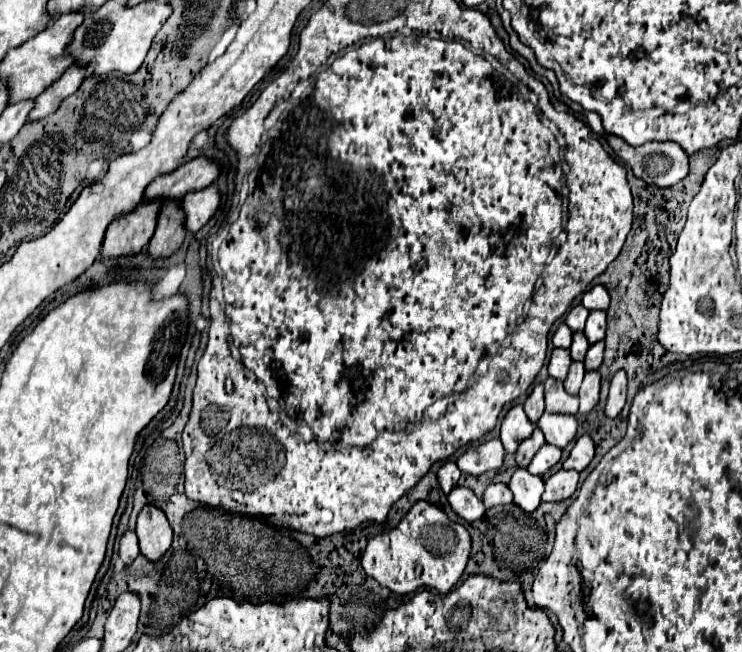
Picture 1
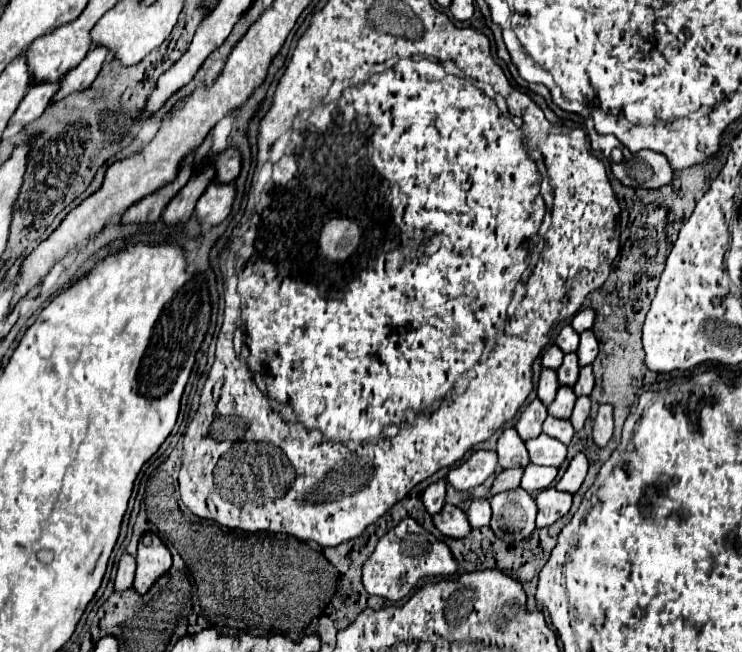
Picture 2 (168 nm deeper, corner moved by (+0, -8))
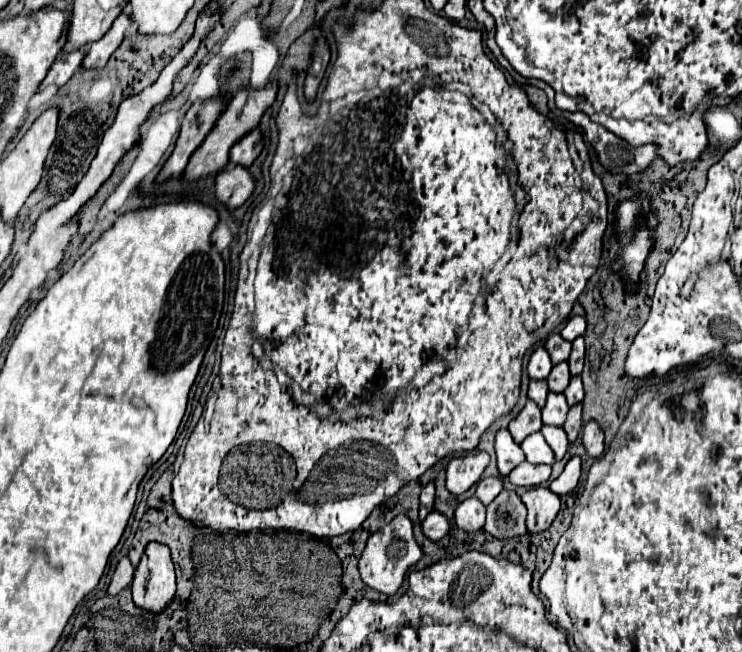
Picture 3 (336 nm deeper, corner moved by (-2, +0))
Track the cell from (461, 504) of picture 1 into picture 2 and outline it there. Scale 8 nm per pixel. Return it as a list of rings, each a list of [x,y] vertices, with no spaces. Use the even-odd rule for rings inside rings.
[[[444,505],[442,511],[438,515],[434,515],[432,519],[434,519],[436,529],[442,535],[452,537],[452,539],[462,539],[472,531],[472,527],[468,525],[466,513],[460,511],[458,507],[454,507],[454,505]]]

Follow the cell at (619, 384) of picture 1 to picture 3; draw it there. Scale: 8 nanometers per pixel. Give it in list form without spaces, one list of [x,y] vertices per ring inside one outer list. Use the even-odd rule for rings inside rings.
[[[594,419],[584,425],[582,443],[586,447],[586,455],[590,455],[594,459],[598,459],[604,453],[604,431],[600,429],[600,425]]]

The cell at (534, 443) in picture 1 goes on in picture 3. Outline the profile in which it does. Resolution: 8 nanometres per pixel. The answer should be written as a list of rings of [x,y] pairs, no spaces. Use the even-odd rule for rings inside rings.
[[[486,477],[486,479],[482,479],[482,481],[478,483],[474,495],[476,495],[484,505],[488,505],[502,489],[504,489],[502,477]]]

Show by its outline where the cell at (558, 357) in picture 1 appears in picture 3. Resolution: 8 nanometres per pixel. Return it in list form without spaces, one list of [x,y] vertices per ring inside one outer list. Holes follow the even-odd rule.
[[[546,379],[530,381],[528,397],[530,397],[532,401],[536,401],[540,407],[544,407],[544,403],[546,403],[546,397],[548,397],[548,383],[546,383]]]

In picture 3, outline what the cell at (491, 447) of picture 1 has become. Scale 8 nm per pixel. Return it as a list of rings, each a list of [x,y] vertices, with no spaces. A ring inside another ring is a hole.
[[[486,451],[468,453],[462,457],[454,457],[446,467],[446,487],[454,495],[462,495],[468,491],[488,467],[490,455]]]

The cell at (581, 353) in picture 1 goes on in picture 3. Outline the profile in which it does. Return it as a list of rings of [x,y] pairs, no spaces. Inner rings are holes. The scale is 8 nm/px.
[[[562,361],[558,365],[554,365],[552,373],[548,375],[548,387],[554,393],[562,393],[570,383],[570,369],[568,369],[568,361]]]

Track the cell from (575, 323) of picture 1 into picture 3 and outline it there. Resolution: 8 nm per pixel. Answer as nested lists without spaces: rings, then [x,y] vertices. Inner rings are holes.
[[[552,333],[546,341],[544,341],[544,347],[548,349],[550,357],[552,357],[552,363],[560,363],[564,359],[568,359],[570,351],[572,351],[572,343],[566,341],[560,333]]]

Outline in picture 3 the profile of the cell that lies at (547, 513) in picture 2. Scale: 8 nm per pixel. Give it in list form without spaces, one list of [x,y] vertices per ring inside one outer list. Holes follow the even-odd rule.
[[[532,487],[522,495],[522,501],[528,507],[528,521],[526,527],[530,533],[544,531],[550,527],[554,517],[560,511],[560,495],[554,495],[548,487]]]

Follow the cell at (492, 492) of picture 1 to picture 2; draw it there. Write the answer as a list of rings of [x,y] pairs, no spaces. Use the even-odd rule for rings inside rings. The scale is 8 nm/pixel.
[[[474,499],[472,505],[468,507],[466,515],[468,515],[468,523],[472,529],[486,527],[490,523],[490,515],[492,515],[488,499]]]

